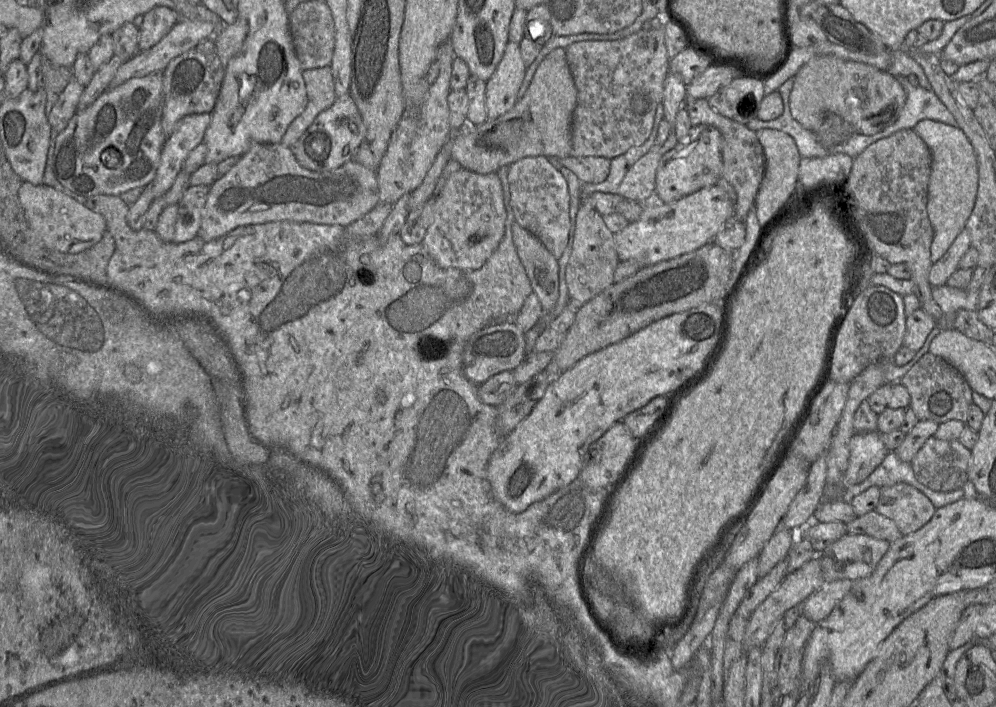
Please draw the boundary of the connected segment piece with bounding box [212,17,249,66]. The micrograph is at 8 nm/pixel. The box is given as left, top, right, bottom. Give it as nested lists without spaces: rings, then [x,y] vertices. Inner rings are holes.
[[[237,17],[235,22],[219,28],[212,38],[217,54],[225,66],[232,57],[241,52],[248,30],[247,21]]]

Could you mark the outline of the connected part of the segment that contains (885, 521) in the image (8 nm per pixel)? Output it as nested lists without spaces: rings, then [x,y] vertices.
[[[875,510],[859,515],[844,524],[846,524],[847,533],[867,535],[887,540],[890,543],[903,536],[891,519],[877,513]]]

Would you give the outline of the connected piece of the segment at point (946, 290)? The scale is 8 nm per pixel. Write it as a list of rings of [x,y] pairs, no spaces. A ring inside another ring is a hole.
[[[948,285],[932,287],[932,297],[941,309],[942,317],[938,326],[942,329],[954,327],[956,313],[961,310],[976,311],[979,292],[968,292]]]

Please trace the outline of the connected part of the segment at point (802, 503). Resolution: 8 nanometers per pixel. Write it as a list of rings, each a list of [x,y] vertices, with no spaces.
[[[823,453],[810,464],[804,485],[782,519],[788,528],[793,531],[803,530],[813,520],[814,512],[823,501],[826,475],[826,453]]]

